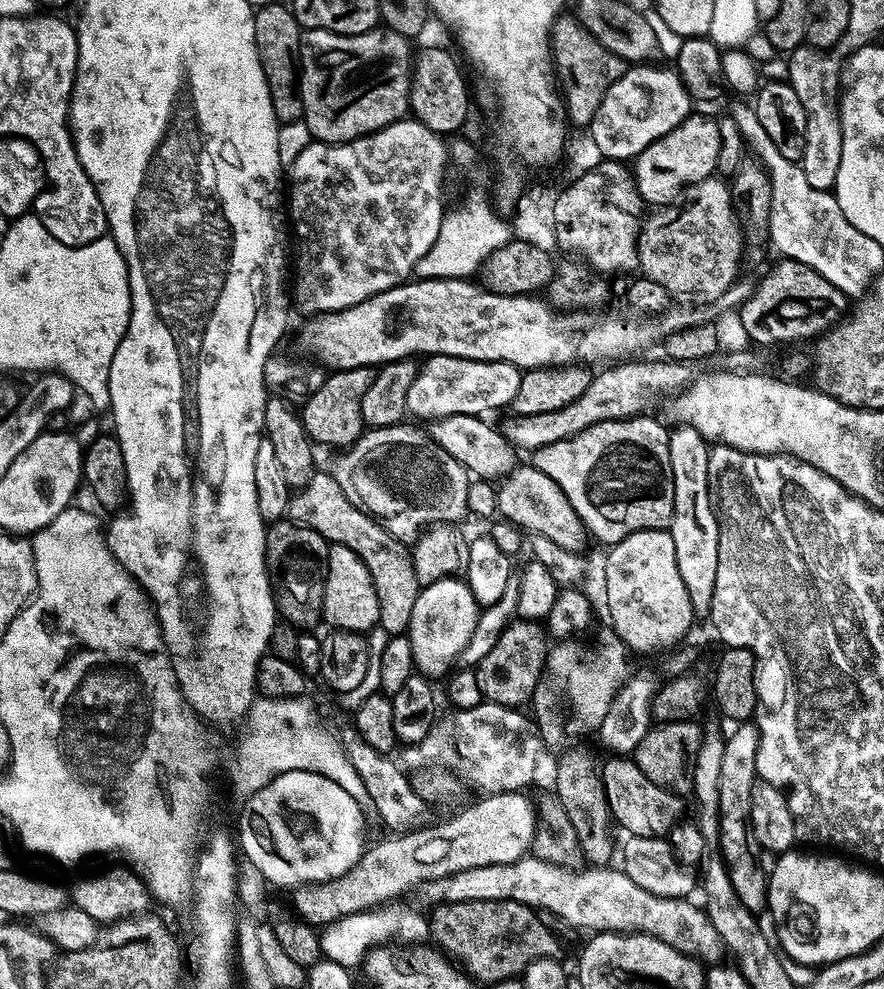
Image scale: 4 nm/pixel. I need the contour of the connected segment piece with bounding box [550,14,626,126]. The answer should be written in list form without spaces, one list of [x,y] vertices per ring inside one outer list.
[[[568,14],[557,16],[556,23],[552,26],[550,57],[555,75],[562,85],[567,119],[576,124],[591,125],[594,114],[598,114],[598,106],[602,106],[602,98],[606,98],[606,90],[610,90],[610,86],[614,86],[614,82],[622,78],[626,70],[626,61],[618,58],[618,54],[606,50],[602,42],[593,38],[578,20]]]

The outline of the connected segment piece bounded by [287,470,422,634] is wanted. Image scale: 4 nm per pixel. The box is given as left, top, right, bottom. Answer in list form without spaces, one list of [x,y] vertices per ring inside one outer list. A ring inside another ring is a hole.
[[[319,470],[313,471],[291,493],[287,515],[298,524],[318,530],[318,534],[322,534],[332,544],[345,544],[347,548],[354,550],[358,558],[362,558],[366,570],[370,570],[376,587],[380,603],[379,627],[389,634],[407,633],[410,614],[414,614],[414,602],[422,587],[421,577],[415,572],[413,553],[409,545],[395,540],[377,517],[361,508],[336,481],[335,475],[328,473],[327,476]]]

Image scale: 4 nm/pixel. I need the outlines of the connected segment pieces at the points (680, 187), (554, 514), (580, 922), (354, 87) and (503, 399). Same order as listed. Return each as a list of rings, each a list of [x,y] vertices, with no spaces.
[[[699,114],[687,116],[681,124],[674,126],[674,130],[670,130],[670,134],[662,134],[662,138],[658,138],[653,144],[646,146],[646,150],[642,150],[635,156],[630,171],[634,177],[636,192],[640,195],[641,201],[645,205],[652,204],[651,206],[671,204],[674,197],[683,192],[688,185],[709,179],[716,172],[719,145],[718,126],[713,117],[699,116]]]
[[[521,463],[512,468],[499,481],[500,489],[494,492],[494,508],[503,519],[519,526],[525,533],[536,532],[537,537],[544,537],[568,551],[577,551],[580,543],[586,540],[584,523],[578,518],[574,506],[570,506],[570,498],[562,494],[562,490],[542,470],[538,470],[531,463]]]
[[[526,855],[523,856],[521,860],[515,860],[510,864],[503,864],[502,866],[488,866],[488,867],[478,867],[474,870],[464,870],[459,872],[458,874],[452,874],[447,876],[444,879],[438,879],[435,882],[427,885],[426,892],[428,892],[428,896],[432,899],[432,902],[436,904],[442,903],[454,903],[454,902],[471,902],[474,899],[509,899],[512,902],[520,902],[524,903],[526,906],[539,910],[541,908],[545,908],[550,911],[551,914],[557,916],[560,922],[565,924],[568,923],[572,928],[585,928],[588,931],[588,934],[599,934],[602,932],[643,932],[646,936],[653,936],[654,938],[658,938],[662,942],[666,942],[670,946],[674,946],[676,950],[679,952],[685,952],[688,955],[695,956],[704,962],[716,962],[716,960],[720,956],[720,952],[722,953],[722,943],[719,938],[718,931],[714,930],[714,926],[711,925],[710,918],[707,916],[705,909],[703,907],[698,906],[695,908],[694,905],[691,904],[691,899],[688,898],[677,898],[674,896],[662,896],[656,895],[654,893],[650,893],[647,888],[644,888],[642,885],[636,885],[631,881],[630,877],[616,866],[590,866],[585,870],[573,870],[571,868],[556,868],[552,864],[547,864],[546,862],[542,862],[537,859],[534,855]]]
[[[377,26],[362,34],[334,34],[330,30],[310,28],[300,33],[298,91],[302,102],[303,122],[309,137],[321,144],[345,144],[371,132],[382,130],[396,120],[405,119],[412,99],[414,51],[409,37],[387,26]]]
[[[430,356],[419,365],[410,394],[406,394],[407,411],[416,416],[470,414],[483,417],[491,408],[507,409],[518,394],[521,369],[506,362],[467,360],[457,356]]]

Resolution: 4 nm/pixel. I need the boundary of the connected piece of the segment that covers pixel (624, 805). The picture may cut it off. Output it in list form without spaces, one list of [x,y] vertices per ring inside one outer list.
[[[613,755],[604,764],[604,794],[608,809],[612,812],[612,819],[617,825],[625,828],[625,833],[634,836],[650,836],[664,834],[669,831],[668,820],[672,819],[676,812],[677,797],[664,788],[659,788],[637,766],[635,759],[625,758],[623,755]]]

